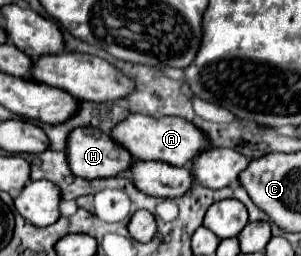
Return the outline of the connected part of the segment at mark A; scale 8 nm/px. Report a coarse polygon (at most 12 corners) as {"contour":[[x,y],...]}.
{"contour":[[130,114],[110,138],[136,160],[188,164],[208,138],[188,120]]}

